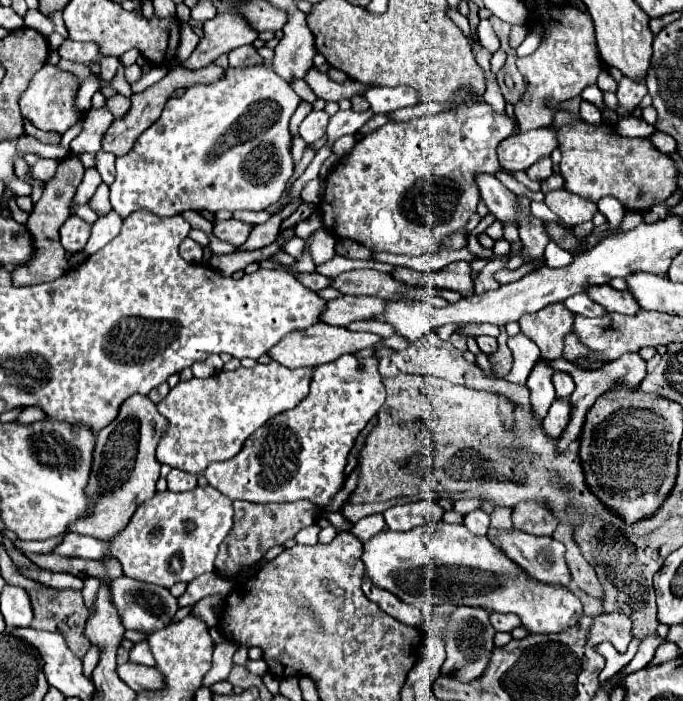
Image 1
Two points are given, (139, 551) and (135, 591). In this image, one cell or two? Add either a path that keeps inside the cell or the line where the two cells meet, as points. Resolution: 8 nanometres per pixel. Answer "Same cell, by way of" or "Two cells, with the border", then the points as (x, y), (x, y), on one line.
Two cells, with the border (124, 575), (128, 576), (129, 578), (134, 578), (135, 580), (141, 582), (148, 582), (149, 584), (163, 586), (163, 588), (169, 589)

